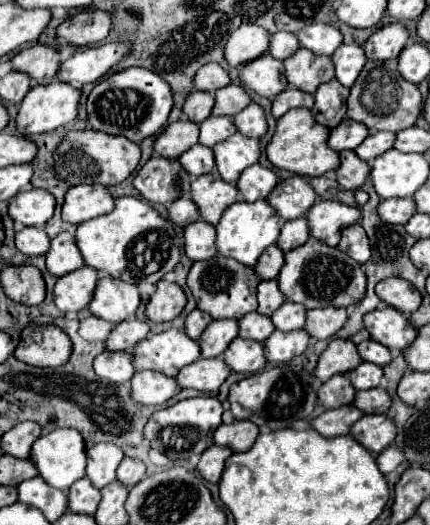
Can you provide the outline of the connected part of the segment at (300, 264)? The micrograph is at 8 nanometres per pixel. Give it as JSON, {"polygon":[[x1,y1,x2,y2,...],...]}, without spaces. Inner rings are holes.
{"polygon":[[310,237,306,245,300,245,286,253,284,269,278,275,280,291,286,299,294,303,302,303,308,309,314,307,348,307,356,305,366,293,366,277,360,263,352,261,338,247,328,247,322,241]]}

